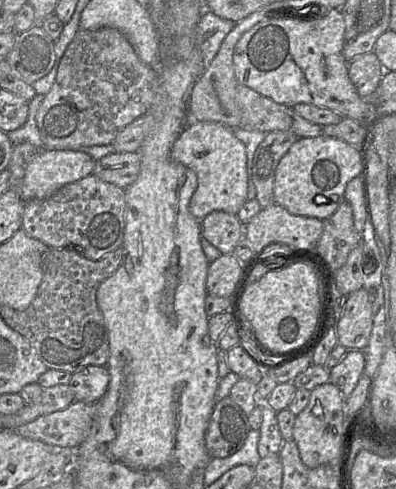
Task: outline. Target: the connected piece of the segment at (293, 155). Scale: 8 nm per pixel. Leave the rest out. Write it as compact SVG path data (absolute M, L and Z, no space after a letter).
M325 134L298 138L277 165L274 203L291 214L324 220L338 209L347 183L360 171L359 151L347 142Z

